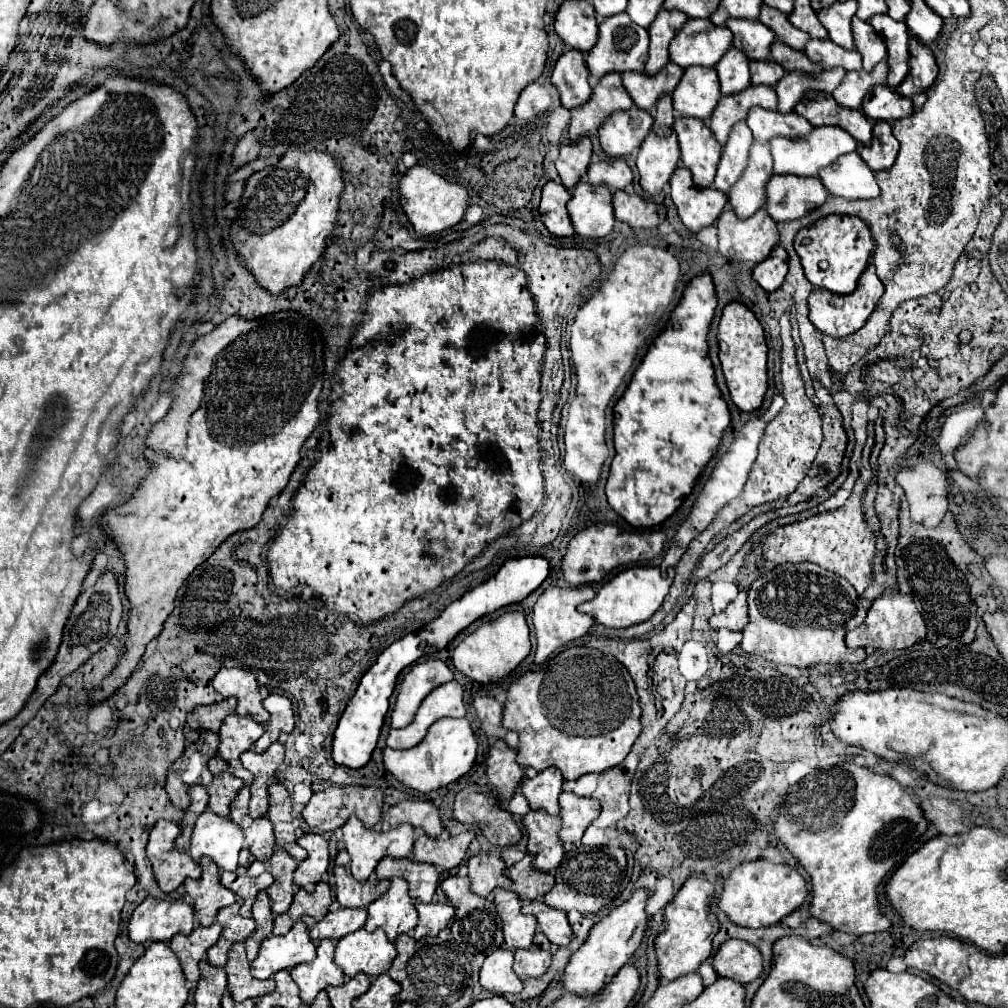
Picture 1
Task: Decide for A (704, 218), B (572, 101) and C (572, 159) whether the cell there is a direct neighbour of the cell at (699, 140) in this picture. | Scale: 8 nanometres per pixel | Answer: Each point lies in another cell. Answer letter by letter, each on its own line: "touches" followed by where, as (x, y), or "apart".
A: touches (692, 179)
B: apart
C: apart

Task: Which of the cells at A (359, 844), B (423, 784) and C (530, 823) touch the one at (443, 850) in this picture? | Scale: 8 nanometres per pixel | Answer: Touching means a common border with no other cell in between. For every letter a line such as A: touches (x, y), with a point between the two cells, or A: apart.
A: touches (413, 844)
B: apart
C: apart

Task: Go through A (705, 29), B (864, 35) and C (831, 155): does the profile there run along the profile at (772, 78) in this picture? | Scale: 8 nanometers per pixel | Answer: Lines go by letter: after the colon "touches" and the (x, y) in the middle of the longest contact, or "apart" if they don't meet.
A: apart
B: apart
C: apart

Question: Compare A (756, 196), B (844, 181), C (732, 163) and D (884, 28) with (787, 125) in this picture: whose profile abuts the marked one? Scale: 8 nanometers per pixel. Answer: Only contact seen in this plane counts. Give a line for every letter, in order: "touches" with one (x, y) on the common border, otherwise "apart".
A: touches (762, 142)
B: apart
C: touches (750, 130)
D: apart

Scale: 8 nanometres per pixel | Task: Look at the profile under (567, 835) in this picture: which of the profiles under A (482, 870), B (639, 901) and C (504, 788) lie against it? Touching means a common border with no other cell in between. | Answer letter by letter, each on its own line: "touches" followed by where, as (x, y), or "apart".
A: apart
B: apart
C: apart

